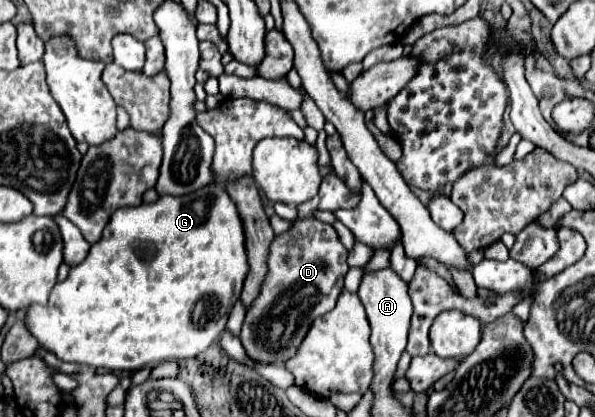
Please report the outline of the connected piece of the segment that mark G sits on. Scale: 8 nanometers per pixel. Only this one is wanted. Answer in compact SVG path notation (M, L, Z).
M207 185L203 189L197 189L193 193L187 193L183 197L173 197L173 195L163 195L155 203L141 203L139 207L121 207L113 213L109 223L103 229L103 237L99 243L91 245L89 255L85 257L83 263L73 267L67 275L65 281L57 283L49 295L47 307L45 305L33 305L27 309L27 325L29 331L39 339L39 343L53 351L61 361L67 363L83 363L83 365L93 365L97 369L129 369L137 371L149 363L159 363L165 359L187 359L195 357L197 353L205 351L221 331L225 329L225 321L239 299L239 293L243 289L243 281L249 273L249 263L247 263L247 251L245 251L245 229L241 215L237 211L235 201L229 197L229 193L221 185Z

